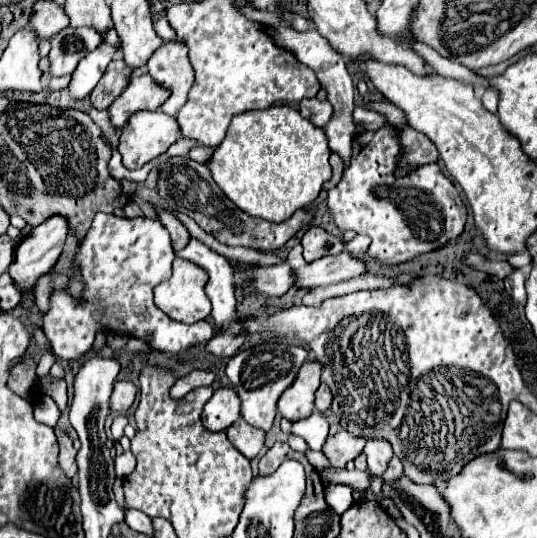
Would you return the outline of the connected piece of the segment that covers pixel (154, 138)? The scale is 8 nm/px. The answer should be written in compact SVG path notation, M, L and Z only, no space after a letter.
M137 112L123 128L119 138L119 152L123 166L129 170L141 168L149 160L167 152L179 138L179 124L173 116L163 112Z

